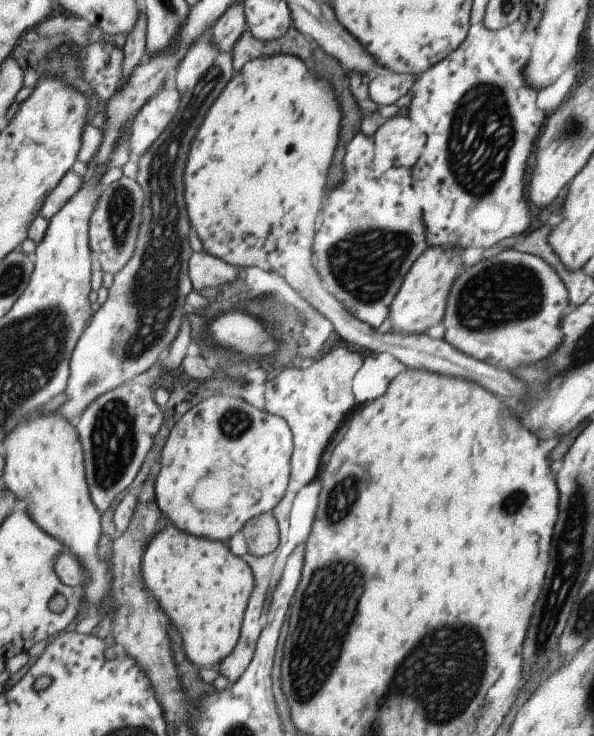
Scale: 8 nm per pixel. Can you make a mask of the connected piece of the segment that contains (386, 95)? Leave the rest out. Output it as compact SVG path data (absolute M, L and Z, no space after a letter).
M401 73L377 75L370 81L369 98L378 105L378 108L393 104L412 90L419 77L419 75Z

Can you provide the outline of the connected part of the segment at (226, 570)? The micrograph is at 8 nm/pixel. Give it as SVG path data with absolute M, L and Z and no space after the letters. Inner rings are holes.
M171 526L158 532L142 558L146 587L159 598L161 608L179 628L185 650L198 667L221 662L238 646L245 610L254 594L254 569L235 556L227 544L205 540Z

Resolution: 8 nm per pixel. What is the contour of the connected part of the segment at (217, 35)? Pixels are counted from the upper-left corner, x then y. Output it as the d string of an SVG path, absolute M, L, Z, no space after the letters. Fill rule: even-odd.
M244 4L232 7L217 23L212 32L212 43L219 52L232 53L237 41L249 29Z

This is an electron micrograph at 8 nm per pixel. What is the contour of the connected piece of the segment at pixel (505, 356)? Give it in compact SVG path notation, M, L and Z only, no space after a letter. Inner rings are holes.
M507 249L491 258L466 267L458 276L450 292L450 300L443 322L447 332L444 336L449 344L459 350L509 370L521 366L537 365L555 355L564 342L563 310L567 308L567 292L561 276L546 260L522 253L518 249Z

